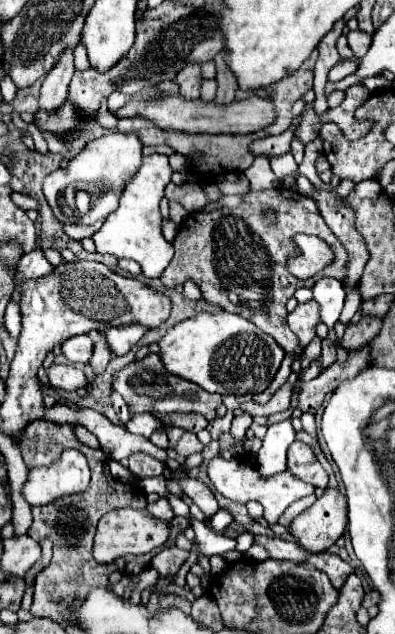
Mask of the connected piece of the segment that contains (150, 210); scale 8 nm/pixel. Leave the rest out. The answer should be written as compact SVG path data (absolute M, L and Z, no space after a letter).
M153 153L143 157L141 167L121 193L119 207L107 215L103 227L91 237L99 253L109 253L115 257L127 257L137 261L145 277L159 277L165 271L165 267L171 263L173 257L173 245L165 241L161 233L159 201L165 185L171 181L171 173L173 171L169 167L167 155Z

